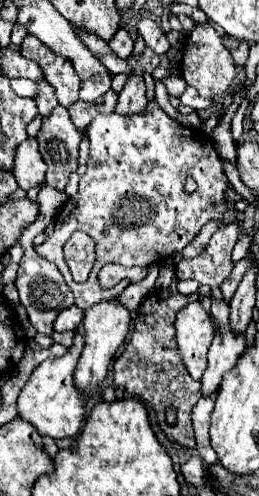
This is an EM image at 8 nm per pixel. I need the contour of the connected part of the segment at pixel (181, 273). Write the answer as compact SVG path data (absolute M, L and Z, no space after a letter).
M228 224L220 232L212 236L206 250L196 258L184 258L176 266L176 278L186 280L194 278L200 284L208 284L212 288L220 288L220 284L230 276L234 262L232 262L232 248L238 242L240 224Z

